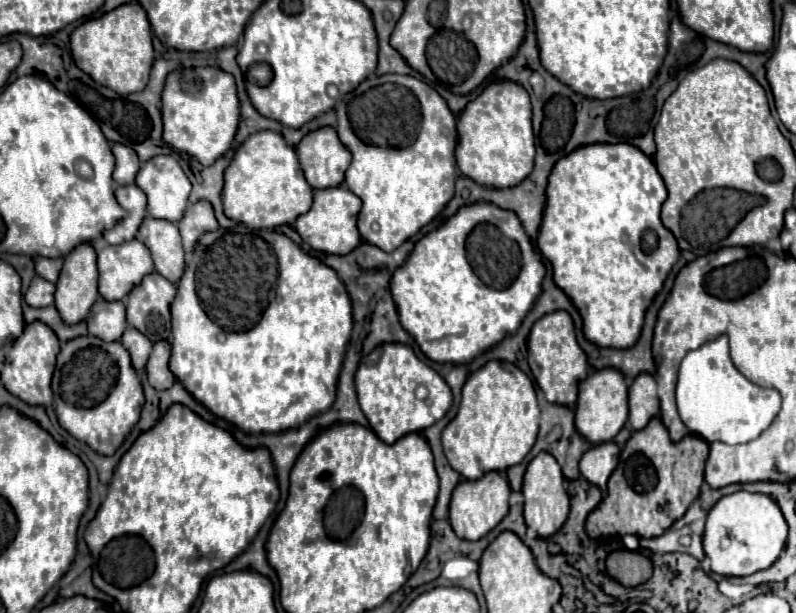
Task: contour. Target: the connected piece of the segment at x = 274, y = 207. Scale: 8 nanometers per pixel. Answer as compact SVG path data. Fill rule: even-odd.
M262 130L250 134L234 154L234 160L224 172L224 214L250 228L276 228L292 224L312 206L312 188L304 178L294 146L282 134Z

